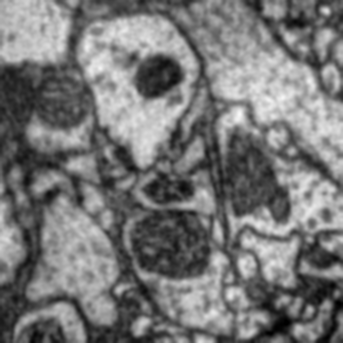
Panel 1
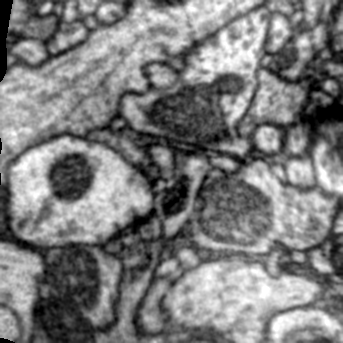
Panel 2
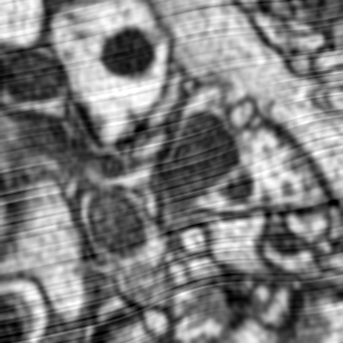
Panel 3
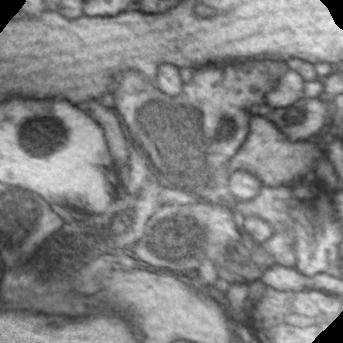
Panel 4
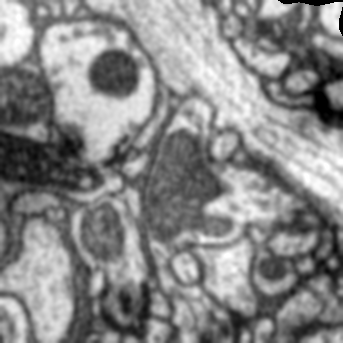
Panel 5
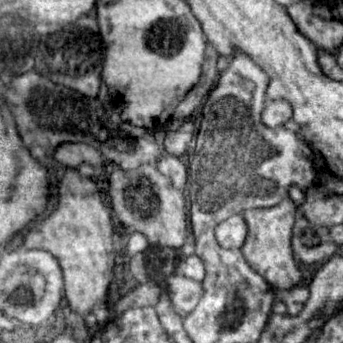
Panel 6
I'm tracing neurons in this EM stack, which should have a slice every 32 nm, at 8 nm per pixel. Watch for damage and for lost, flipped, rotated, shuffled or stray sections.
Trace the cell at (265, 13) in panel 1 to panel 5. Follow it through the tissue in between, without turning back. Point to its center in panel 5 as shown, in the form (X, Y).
(232, 27)

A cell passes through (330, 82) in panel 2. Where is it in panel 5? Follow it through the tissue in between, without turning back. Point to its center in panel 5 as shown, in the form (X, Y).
(246, 338)

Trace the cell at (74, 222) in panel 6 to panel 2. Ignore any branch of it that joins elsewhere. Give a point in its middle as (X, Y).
(237, 296)

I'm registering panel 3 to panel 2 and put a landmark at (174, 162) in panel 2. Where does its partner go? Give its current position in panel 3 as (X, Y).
(147, 156)

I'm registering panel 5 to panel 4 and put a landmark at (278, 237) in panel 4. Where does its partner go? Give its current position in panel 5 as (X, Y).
(169, 325)

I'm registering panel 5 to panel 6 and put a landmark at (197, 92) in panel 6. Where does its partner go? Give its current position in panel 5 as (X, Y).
(151, 128)

